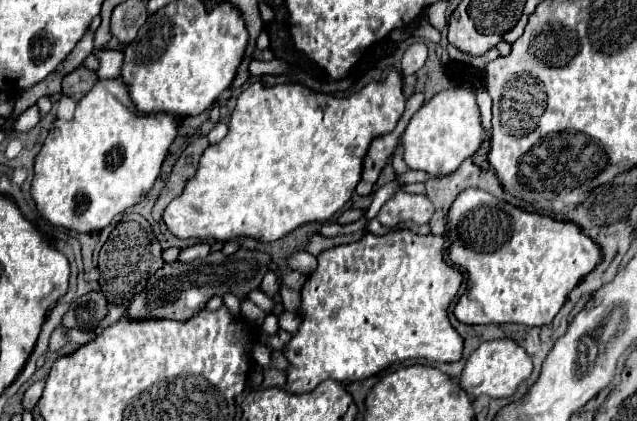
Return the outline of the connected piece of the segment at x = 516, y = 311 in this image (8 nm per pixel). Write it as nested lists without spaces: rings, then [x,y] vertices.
[[[465,190],[453,202],[449,210],[449,256],[451,262],[463,266],[467,272],[467,288],[461,294],[455,316],[465,324],[523,324],[545,326],[567,302],[571,290],[585,278],[595,266],[601,264],[601,248],[585,236],[577,224],[559,222],[549,216],[523,212],[483,190]]]

